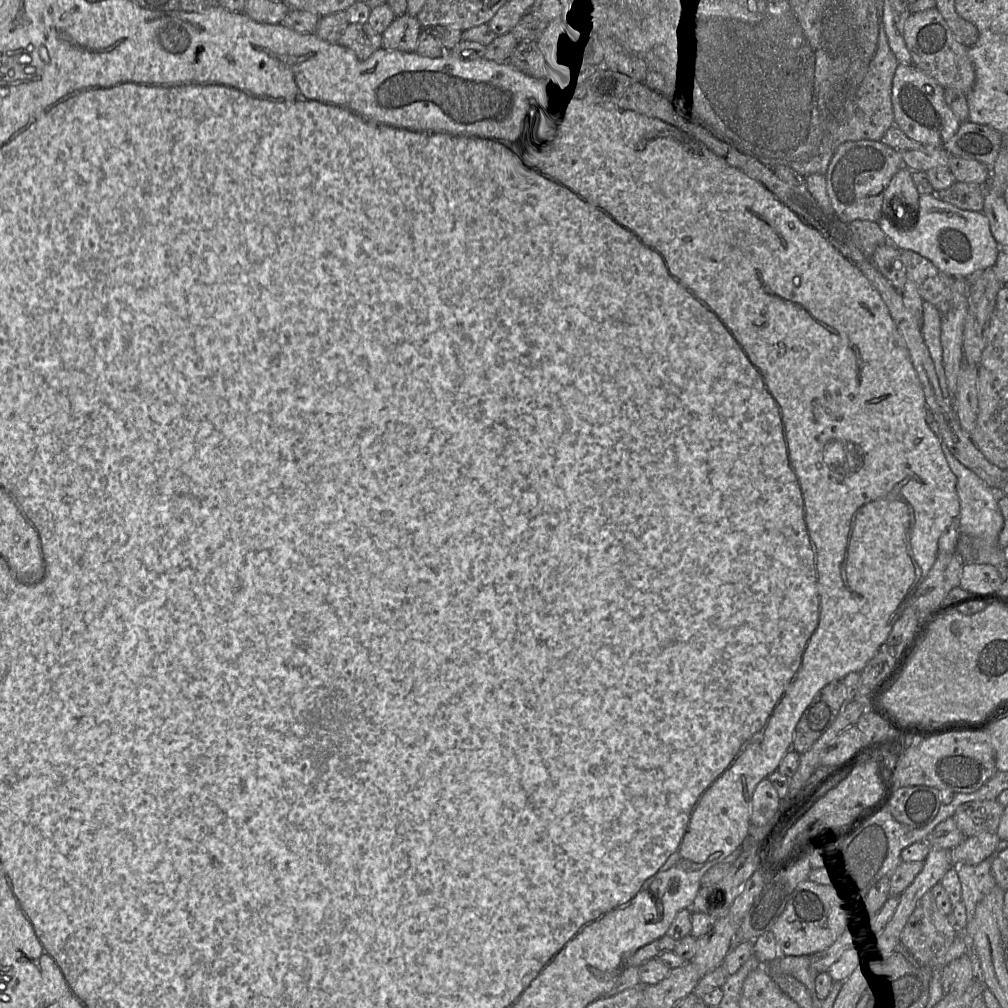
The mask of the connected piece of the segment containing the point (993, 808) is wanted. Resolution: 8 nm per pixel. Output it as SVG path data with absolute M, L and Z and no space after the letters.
M996 799L970 801L958 806L953 818L965 837L981 833L997 833L1004 808Z

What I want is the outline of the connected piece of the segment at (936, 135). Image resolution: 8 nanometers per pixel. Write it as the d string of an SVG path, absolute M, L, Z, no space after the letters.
M899 64L892 81L894 125L915 142L943 147L961 122L945 101L944 88L913 65Z

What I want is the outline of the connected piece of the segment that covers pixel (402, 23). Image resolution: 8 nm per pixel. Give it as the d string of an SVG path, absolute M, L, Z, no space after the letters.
M405 13L396 17L382 33L382 47L403 52L415 52L422 30L417 17Z

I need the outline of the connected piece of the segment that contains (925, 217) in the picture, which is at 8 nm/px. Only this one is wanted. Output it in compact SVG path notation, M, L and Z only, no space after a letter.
M935 192L920 195L916 220L910 220L902 225L903 228L895 226L894 222L884 215L877 223L888 240L898 249L916 252L940 271L956 277L968 278L975 271L994 267L1001 248L993 237L989 220L983 212L959 209L938 199Z

